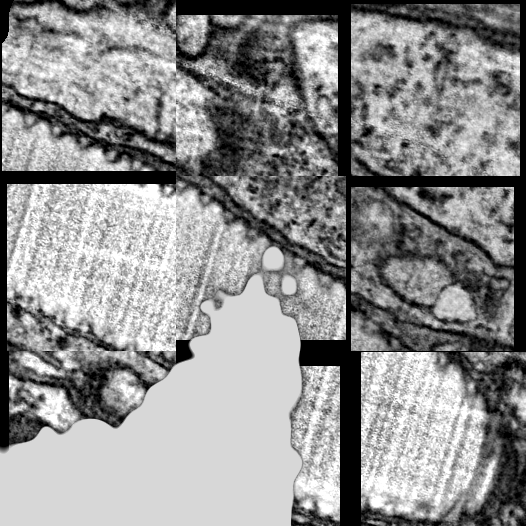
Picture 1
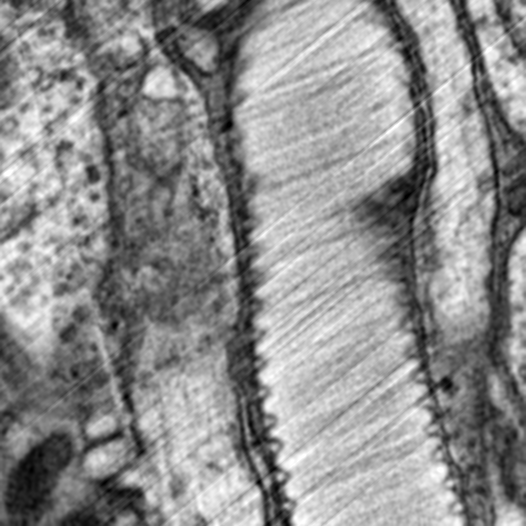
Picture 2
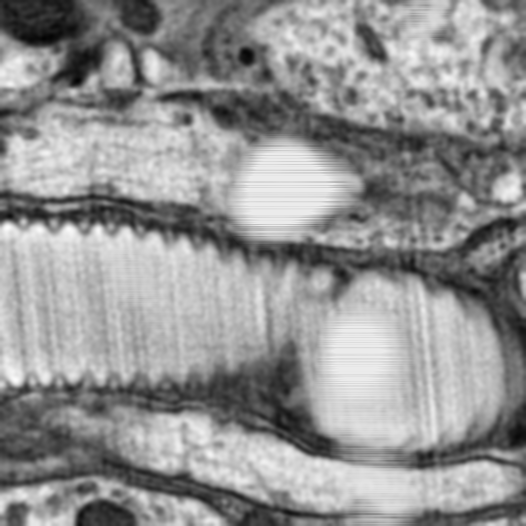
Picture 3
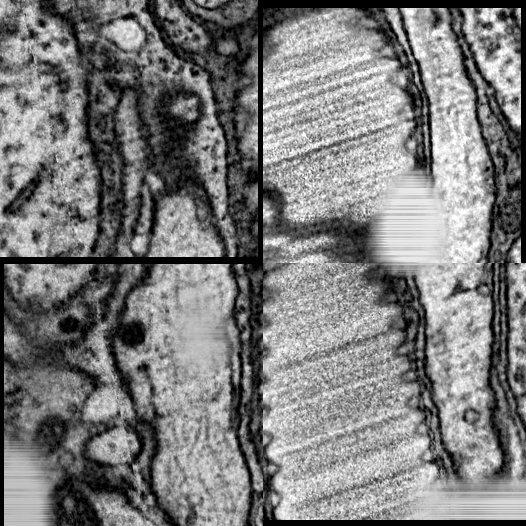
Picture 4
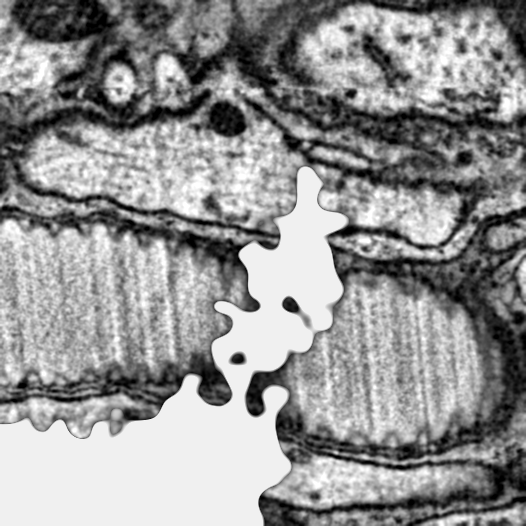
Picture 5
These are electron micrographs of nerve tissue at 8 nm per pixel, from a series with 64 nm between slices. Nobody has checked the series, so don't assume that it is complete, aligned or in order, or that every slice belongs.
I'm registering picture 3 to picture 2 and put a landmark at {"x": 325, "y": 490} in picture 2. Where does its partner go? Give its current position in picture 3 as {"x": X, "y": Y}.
{"x": 28, "y": 262}

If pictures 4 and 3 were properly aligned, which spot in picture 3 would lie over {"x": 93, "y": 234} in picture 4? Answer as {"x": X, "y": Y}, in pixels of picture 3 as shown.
{"x": 321, "y": 107}

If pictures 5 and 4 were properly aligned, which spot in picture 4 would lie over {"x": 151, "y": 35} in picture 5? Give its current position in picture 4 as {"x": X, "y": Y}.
{"x": 68, "y": 423}

